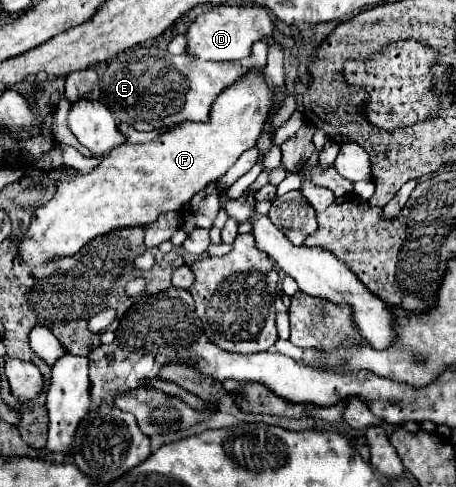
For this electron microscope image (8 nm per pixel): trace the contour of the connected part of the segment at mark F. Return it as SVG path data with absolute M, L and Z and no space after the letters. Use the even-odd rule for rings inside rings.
M249 70L217 96L207 122L181 122L171 130L163 132L157 140L151 140L147 144L117 146L113 148L113 152L103 156L103 162L93 172L77 174L73 178L63 176L59 180L59 190L53 196L53 200L49 200L45 206L33 212L31 226L19 246L21 258L31 266L39 266L53 258L77 254L81 246L85 246L89 240L97 236L107 234L109 230L125 226L149 226L157 220L161 212L183 208L197 192L203 192L209 184L217 182L245 150L257 144L257 138L265 130L267 118L271 116L273 106L277 104L279 94L271 92L263 70Z

